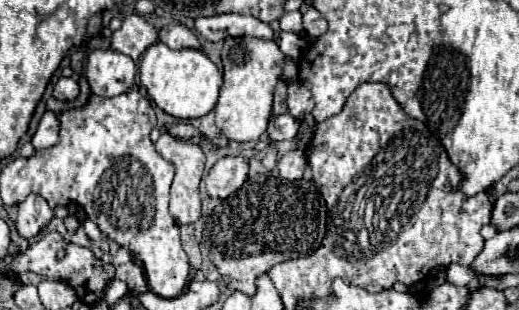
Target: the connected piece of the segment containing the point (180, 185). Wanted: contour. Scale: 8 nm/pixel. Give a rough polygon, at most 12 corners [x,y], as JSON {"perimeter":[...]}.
{"perimeter":[[161,134],[157,152],[175,164],[169,214],[177,224],[201,218],[201,146]]}

